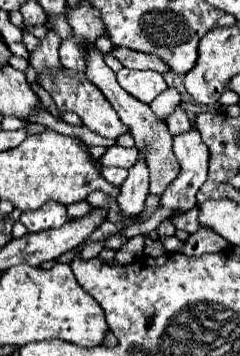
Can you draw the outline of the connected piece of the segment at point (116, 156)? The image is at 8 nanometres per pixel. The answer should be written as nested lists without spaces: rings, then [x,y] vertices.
[[[114,145],[106,151],[106,155],[102,157],[100,165],[102,167],[122,167],[122,169],[130,169],[134,163],[138,161],[138,149],[126,149],[120,145]]]

